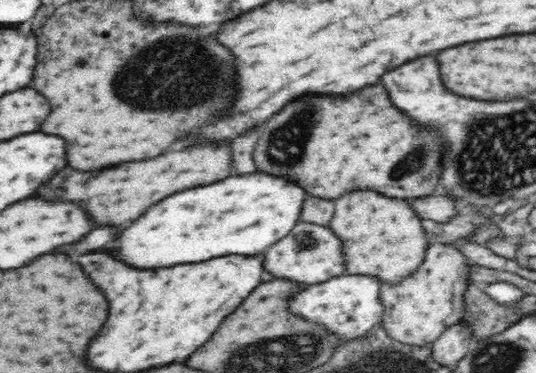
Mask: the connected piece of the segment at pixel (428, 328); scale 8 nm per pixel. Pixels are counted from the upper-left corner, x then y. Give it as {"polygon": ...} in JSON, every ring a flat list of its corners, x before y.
{"polygon":[[450,244,429,246,421,267,397,285,379,285,383,304,380,325,389,338,407,347,427,347,448,327,459,324,462,317,463,293,469,285,469,261]]}

